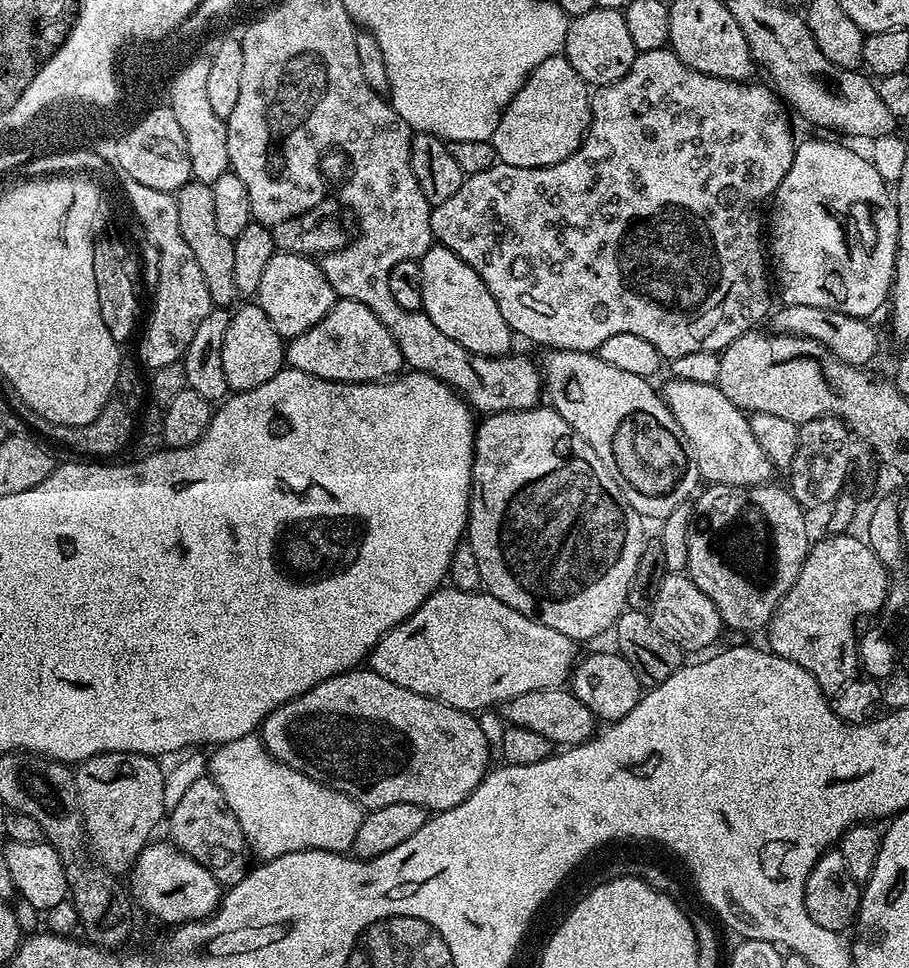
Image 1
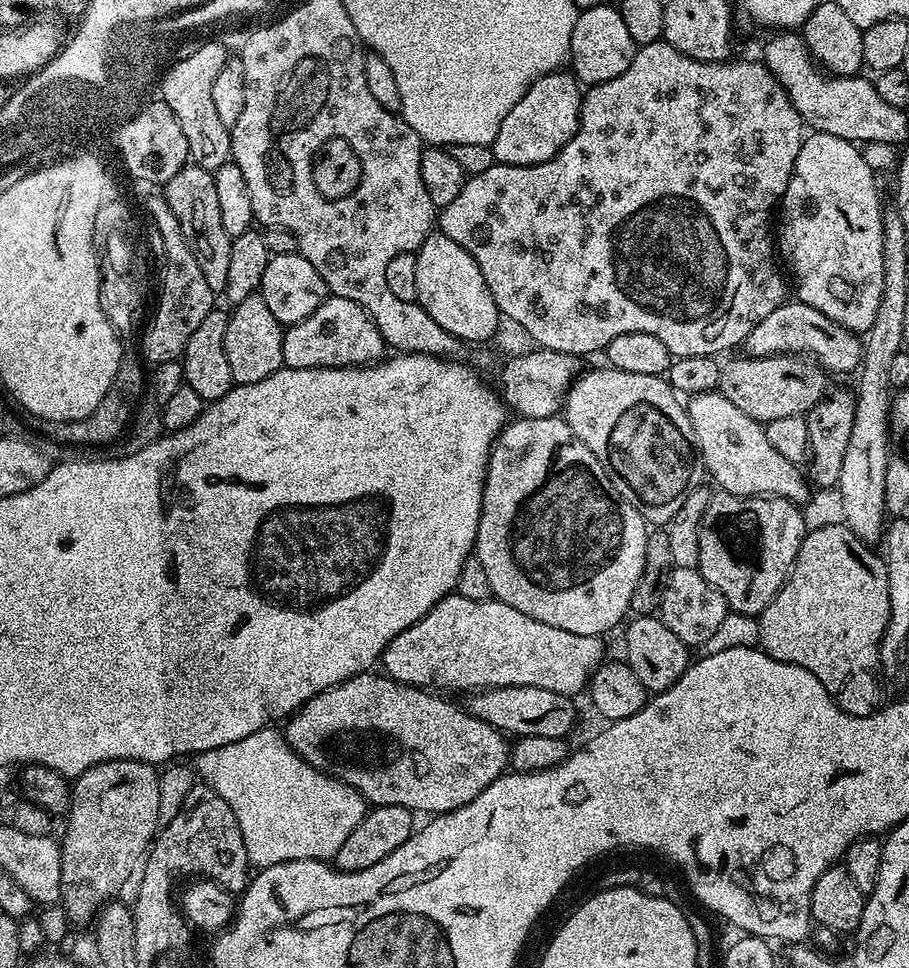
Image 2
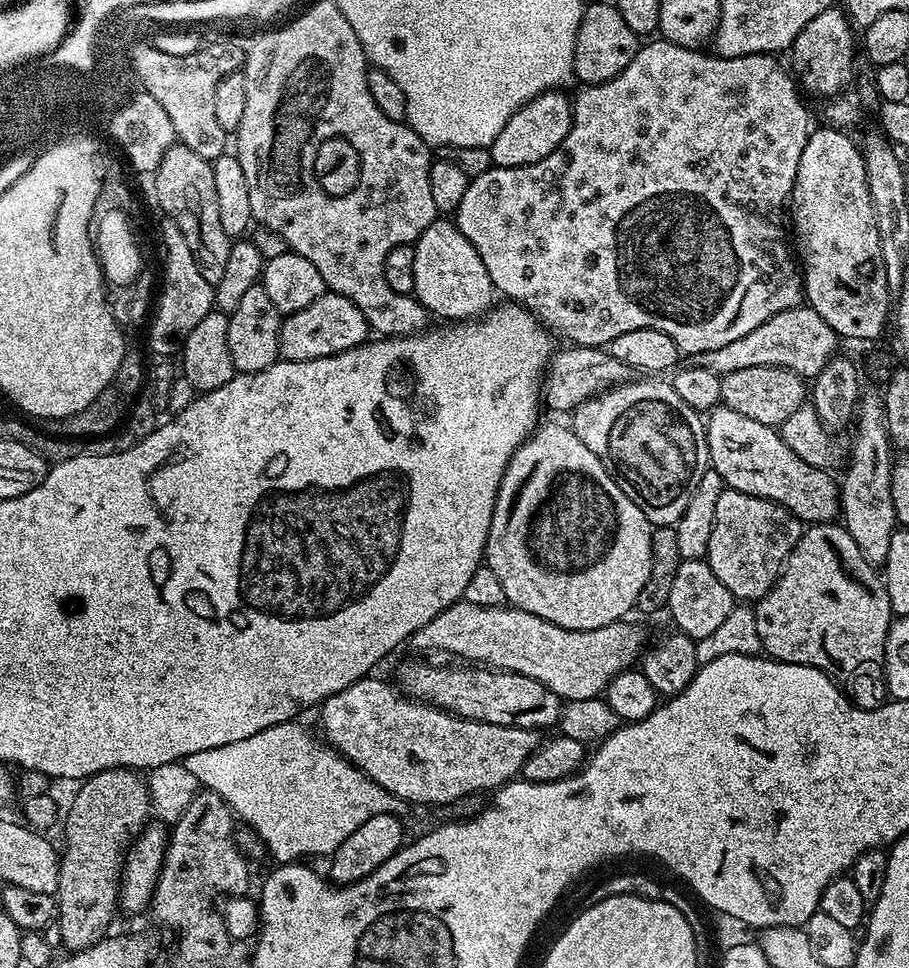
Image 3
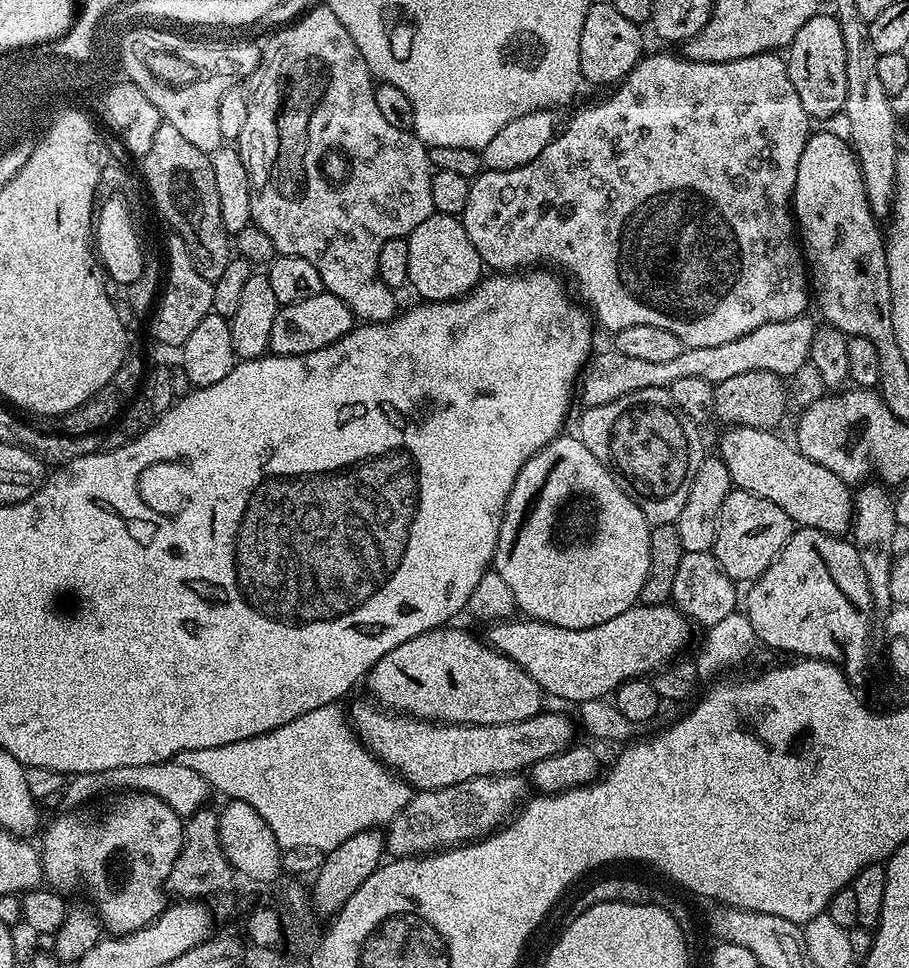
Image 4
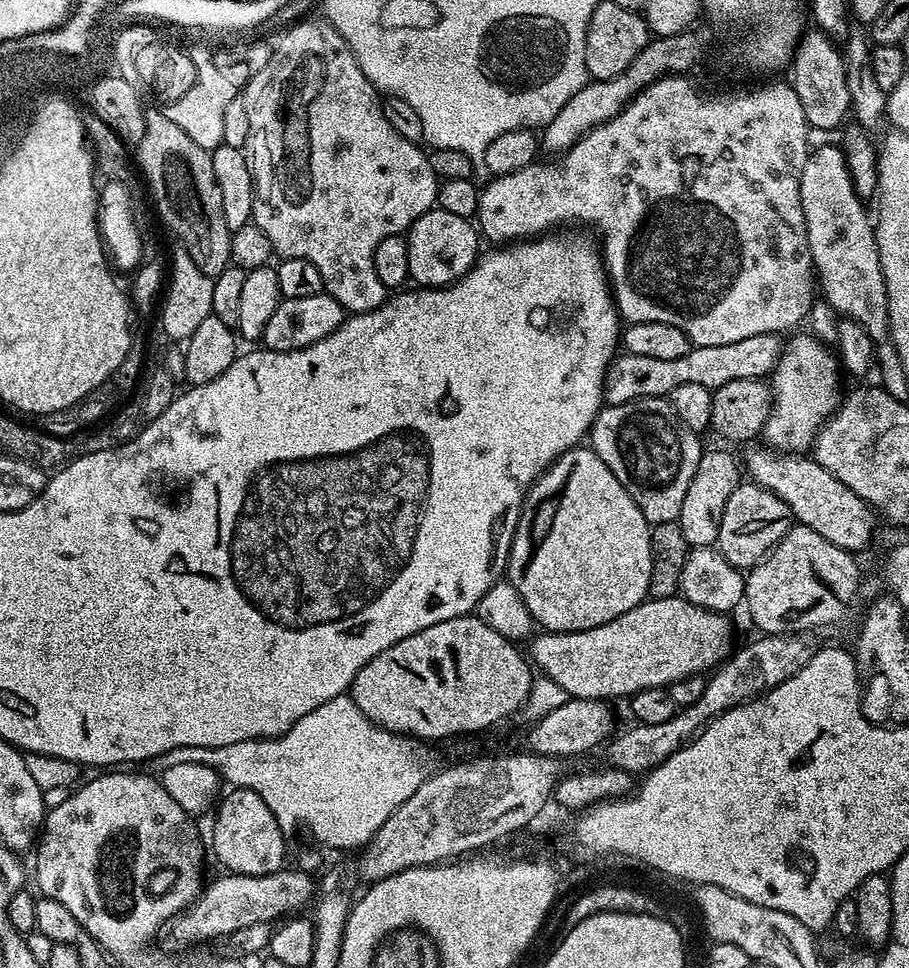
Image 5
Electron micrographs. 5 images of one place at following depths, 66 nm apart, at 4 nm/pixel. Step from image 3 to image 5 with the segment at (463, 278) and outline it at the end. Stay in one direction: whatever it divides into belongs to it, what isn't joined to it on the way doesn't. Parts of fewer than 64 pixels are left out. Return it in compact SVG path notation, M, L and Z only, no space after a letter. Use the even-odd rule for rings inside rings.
M433 206L409 226L406 239L410 254L409 277L425 288L444 288L463 278L476 263L482 245L477 225L472 220L458 218L458 214L450 214L438 206Z

